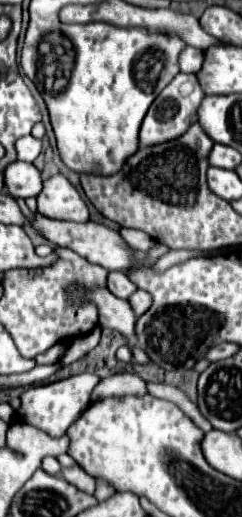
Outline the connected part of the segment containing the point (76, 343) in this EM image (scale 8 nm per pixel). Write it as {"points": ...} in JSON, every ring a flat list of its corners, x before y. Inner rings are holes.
{"points":[[96,327,94,331,90,331,88,335,84,335,84,337,80,337,80,339,74,339,72,345,68,347,66,355,60,359,60,363,62,363,62,365,68,365,68,363,78,361,78,359,84,357,88,351,92,351,92,349,98,345,98,341,100,341,100,327]]}

